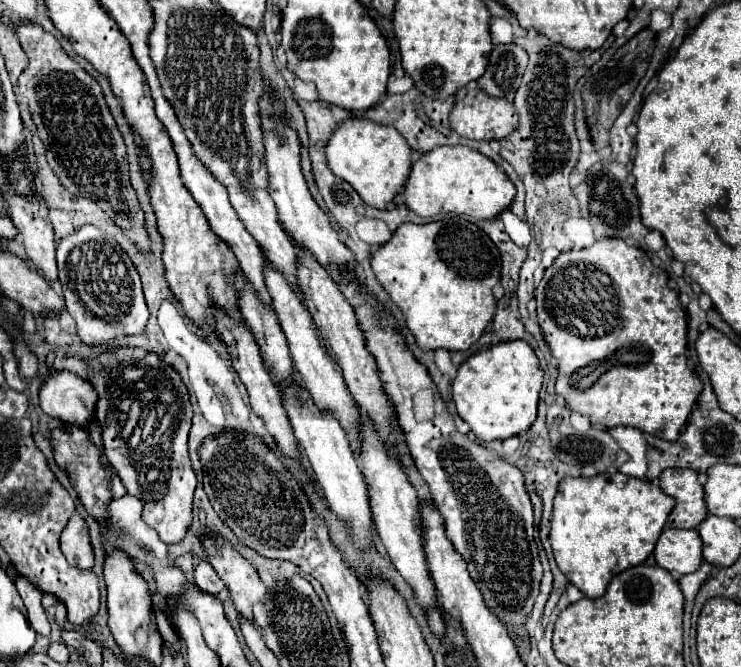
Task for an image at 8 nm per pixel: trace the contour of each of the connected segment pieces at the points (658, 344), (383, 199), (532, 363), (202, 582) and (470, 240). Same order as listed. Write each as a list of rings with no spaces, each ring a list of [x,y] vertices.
[[[600,239],[592,247],[562,253],[546,269],[542,281],[536,287],[536,313],[538,313],[538,325],[544,333],[544,339],[548,341],[550,351],[558,361],[556,393],[560,397],[564,397],[566,405],[572,411],[586,415],[592,423],[600,423],[606,429],[612,429],[618,425],[630,425],[630,427],[642,429],[644,433],[656,435],[656,437],[666,439],[666,441],[674,441],[678,437],[682,425],[686,425],[686,421],[688,421],[688,413],[692,409],[692,403],[696,403],[696,399],[702,391],[702,383],[686,365],[686,343],[688,343],[686,341],[686,313],[678,303],[678,293],[668,287],[666,271],[656,267],[640,247],[626,245],[622,239]]]
[[[348,119],[334,129],[326,145],[326,163],[336,177],[348,181],[358,191],[364,203],[376,209],[384,209],[402,191],[412,165],[406,139],[394,127],[368,119]]]
[[[506,341],[506,343],[492,345],[488,349],[482,349],[458,367],[458,375],[452,381],[452,397],[454,397],[458,415],[470,425],[470,431],[474,433],[474,437],[480,443],[488,443],[494,439],[502,441],[510,435],[518,435],[522,431],[528,431],[536,419],[542,375],[544,373],[540,369],[538,357],[526,341]]]
[[[202,559],[198,563],[198,567],[194,569],[194,579],[196,579],[196,585],[204,591],[204,593],[212,593],[212,595],[218,595],[222,589],[224,589],[224,581],[216,575],[214,567]]]
[[[454,215],[426,225],[402,223],[392,239],[372,253],[372,271],[402,311],[422,351],[466,351],[494,315],[492,289],[500,283],[502,259],[480,227]]]

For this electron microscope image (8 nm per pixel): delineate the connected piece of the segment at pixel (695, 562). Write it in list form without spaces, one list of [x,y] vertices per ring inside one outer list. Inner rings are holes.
[[[666,527],[654,547],[654,557],[656,563],[672,575],[694,573],[702,563],[698,531]]]

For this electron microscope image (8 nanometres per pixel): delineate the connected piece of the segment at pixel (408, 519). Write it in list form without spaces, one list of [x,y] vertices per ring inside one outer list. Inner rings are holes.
[[[364,415],[364,423],[366,423],[366,431],[364,431],[364,443],[360,447],[360,469],[362,469],[368,489],[370,489],[372,511],[376,515],[376,527],[380,531],[380,539],[382,539],[394,567],[404,577],[404,581],[412,587],[418,607],[424,609],[432,635],[442,639],[446,635],[446,623],[444,623],[442,609],[438,603],[438,589],[430,575],[428,559],[424,553],[424,539],[422,539],[424,529],[422,529],[422,515],[420,515],[420,507],[418,507],[416,489],[410,485],[410,481],[404,473],[404,467],[398,461],[388,457],[384,443],[378,439],[374,425],[366,415]]]

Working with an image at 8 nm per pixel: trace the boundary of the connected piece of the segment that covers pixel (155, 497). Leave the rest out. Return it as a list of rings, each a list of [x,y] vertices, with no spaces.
[[[120,347],[110,353],[100,353],[88,361],[88,381],[98,391],[96,419],[102,427],[104,451],[110,465],[118,471],[122,485],[128,495],[138,497],[144,503],[144,521],[158,531],[160,539],[168,545],[180,543],[192,523],[192,499],[196,489],[196,475],[192,471],[192,461],[188,455],[188,433],[192,421],[192,405],[188,391],[180,375],[164,363],[158,355],[146,353],[144,349]]]

